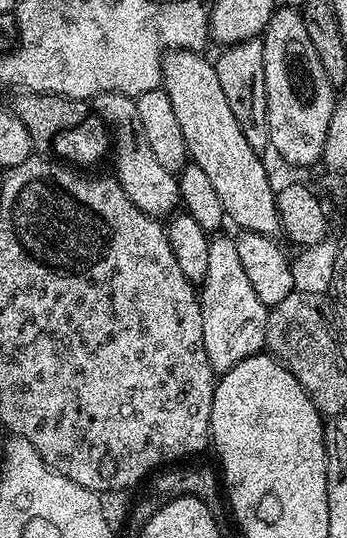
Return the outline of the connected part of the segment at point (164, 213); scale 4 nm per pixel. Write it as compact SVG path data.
M105 92L96 98L90 99L90 109L93 114L99 117L113 135L113 156L115 154L115 171L113 177L121 184L121 188L151 218L167 220L180 209L179 200L179 179L172 171L166 170L158 160L153 157L153 148L149 148L149 140L145 140L145 128L141 125L141 115L137 113L135 99L121 92Z

